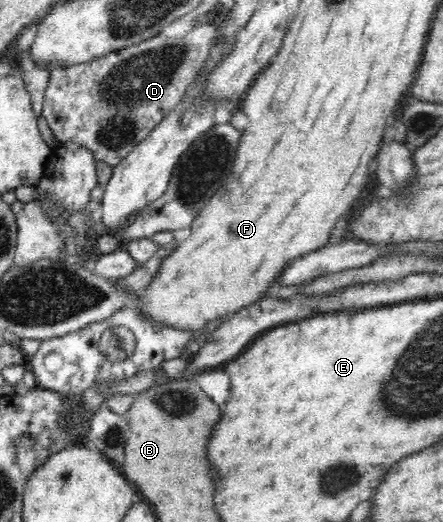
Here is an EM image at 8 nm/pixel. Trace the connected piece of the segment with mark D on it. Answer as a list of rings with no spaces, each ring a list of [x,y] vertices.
[[[203,21],[203,25],[197,25],[195,29],[191,29],[185,37],[169,37],[165,41],[161,41],[153,51],[149,49],[149,41],[145,41],[140,45],[135,45],[129,48],[109,52],[104,56],[94,59],[94,61],[87,63],[79,63],[66,68],[53,68],[50,72],[49,85],[44,94],[44,103],[42,105],[42,115],[46,121],[46,124],[51,129],[57,142],[59,144],[69,143],[69,141],[75,141],[95,154],[97,161],[105,161],[107,164],[116,166],[123,158],[127,157],[129,153],[133,152],[133,149],[149,136],[149,132],[161,123],[161,120],[184,98],[185,90],[192,85],[193,81],[197,79],[199,71],[203,68],[203,65],[209,59],[209,50],[215,39],[218,38],[218,32],[215,31],[215,25]]]

